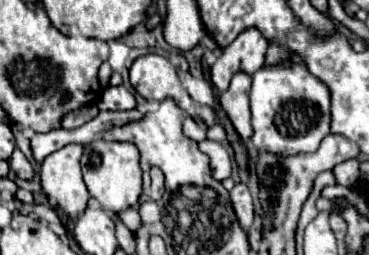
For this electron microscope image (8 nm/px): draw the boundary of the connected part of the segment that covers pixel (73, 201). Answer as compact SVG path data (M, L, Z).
M68 144L46 156L40 168L42 192L52 198L70 220L76 220L86 210L90 198L80 172L80 156L82 146Z

